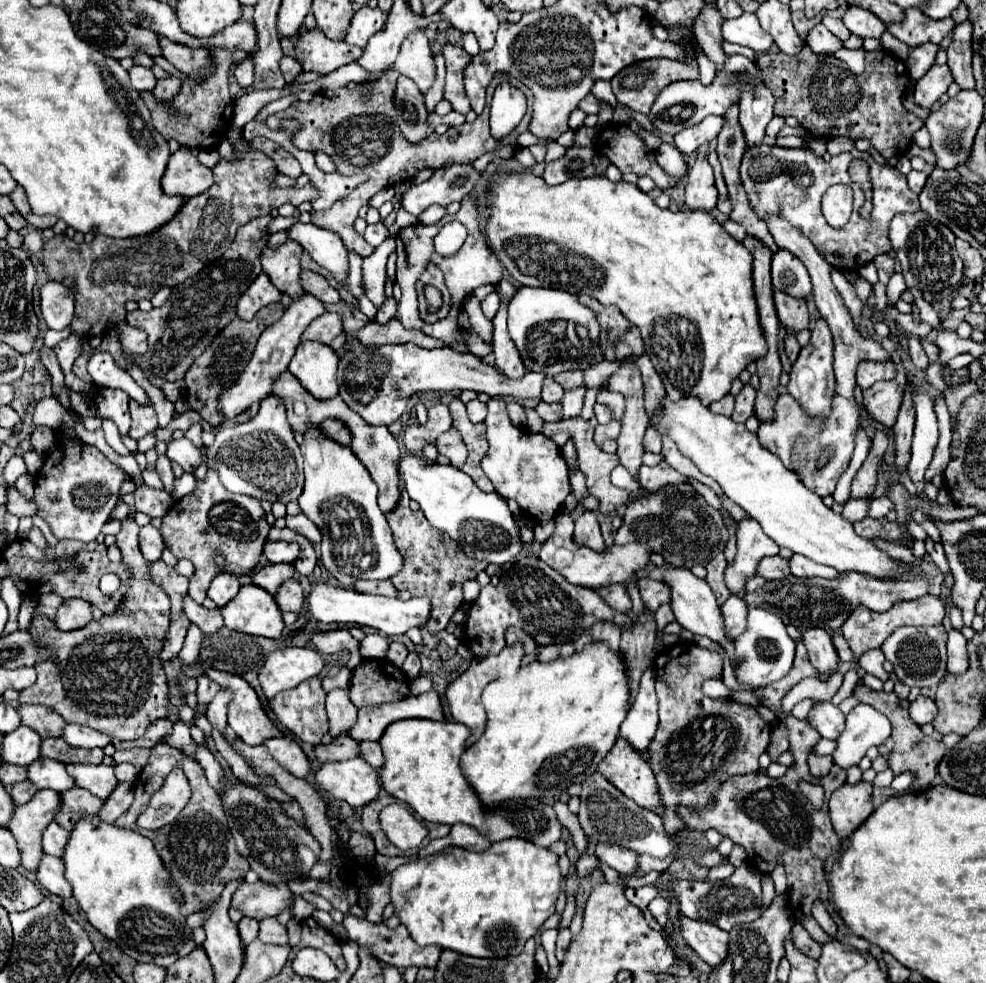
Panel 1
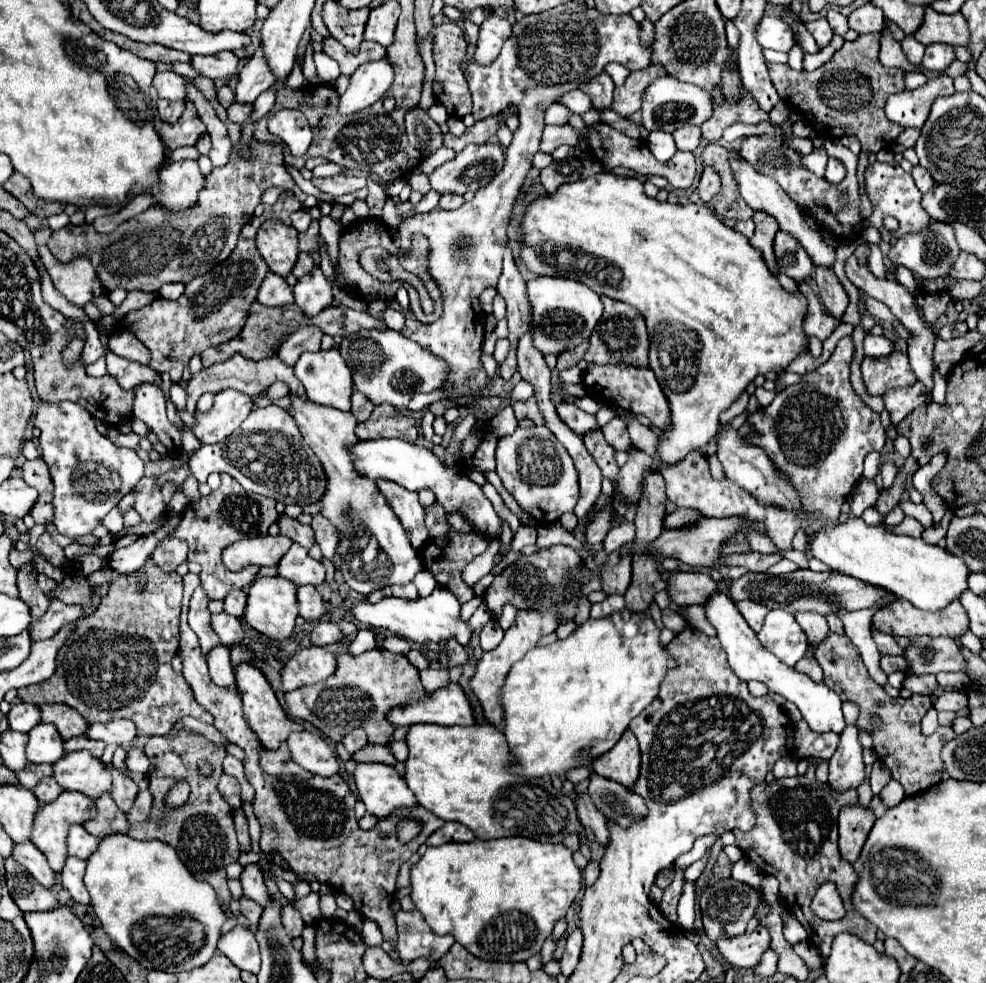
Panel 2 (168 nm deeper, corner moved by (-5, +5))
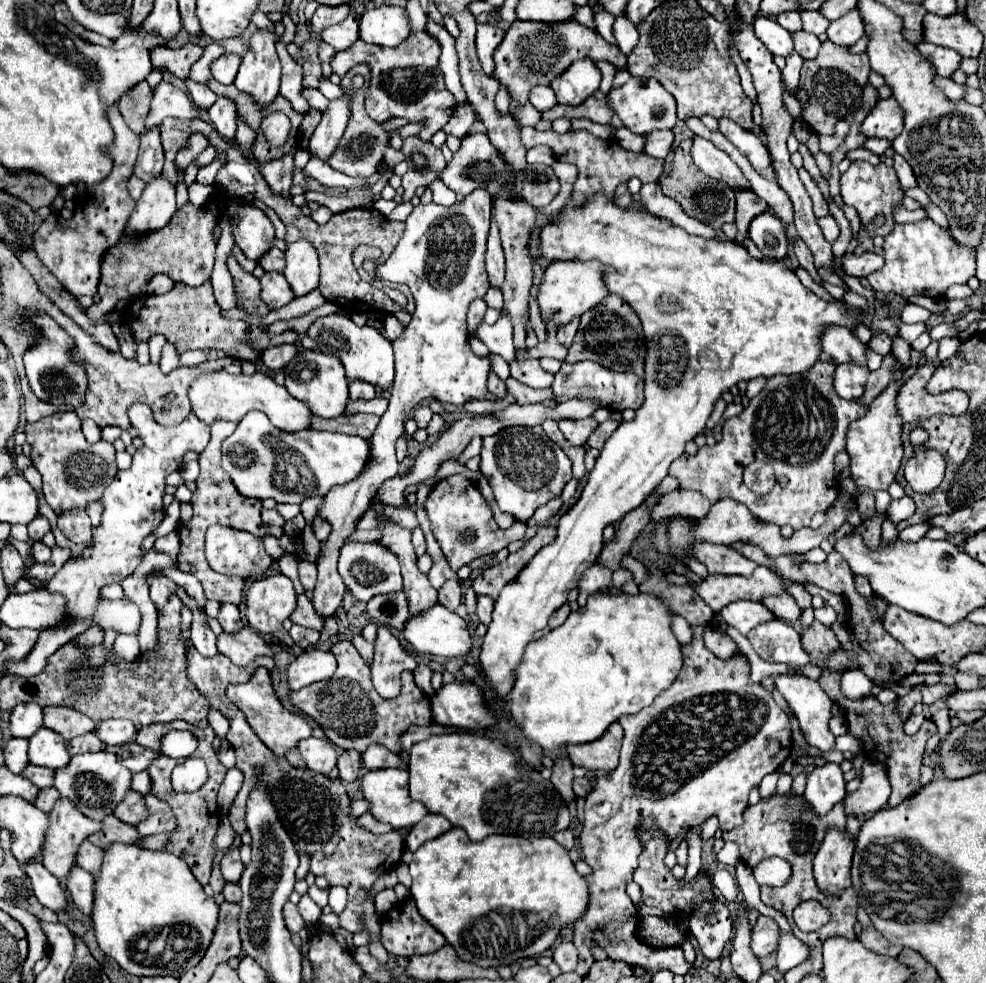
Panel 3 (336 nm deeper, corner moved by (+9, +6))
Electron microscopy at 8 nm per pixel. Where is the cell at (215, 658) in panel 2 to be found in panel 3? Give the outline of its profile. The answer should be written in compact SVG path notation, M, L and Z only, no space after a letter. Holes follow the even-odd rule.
M184 600L184 604L192 610L194 620L190 626L190 642L192 646L202 654L202 656L214 656L218 654L216 648L216 634L204 624L204 614L200 612L200 608L192 608L192 600Z

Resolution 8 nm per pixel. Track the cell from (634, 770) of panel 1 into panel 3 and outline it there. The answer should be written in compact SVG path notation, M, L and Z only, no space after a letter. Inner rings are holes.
M612 724L600 740L592 744L578 744L568 748L568 756L574 766L582 766L586 770L612 770L618 764L618 754L622 746L622 728L620 724Z

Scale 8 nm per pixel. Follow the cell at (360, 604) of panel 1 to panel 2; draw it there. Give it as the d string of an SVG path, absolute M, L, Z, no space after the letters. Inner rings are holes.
M436 585L432 595L420 597L416 601L398 599L398 597L384 597L380 603L358 603L354 607L354 617L362 623L368 623L376 629L386 629L390 633L396 633L398 637L404 637L408 641L414 641L418 645L426 643L440 643L456 639L462 647L466 647L472 639L472 629L466 621L460 619L460 603L446 587Z

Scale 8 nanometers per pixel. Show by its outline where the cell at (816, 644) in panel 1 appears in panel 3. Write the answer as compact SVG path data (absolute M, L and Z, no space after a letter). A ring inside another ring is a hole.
M768 596L768 600L764 600L764 606L770 608L770 612L780 618L780 620L798 620L802 610L796 604L796 600L792 596Z

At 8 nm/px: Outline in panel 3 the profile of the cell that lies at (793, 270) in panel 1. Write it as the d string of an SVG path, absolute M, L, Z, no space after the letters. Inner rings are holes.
M760 214L750 224L750 240L760 248L766 260L784 260L788 256L788 240L784 224L774 214Z

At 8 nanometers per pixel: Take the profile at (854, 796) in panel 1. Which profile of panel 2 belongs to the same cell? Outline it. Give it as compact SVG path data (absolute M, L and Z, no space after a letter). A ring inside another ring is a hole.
M854 805L854 807L844 807L840 811L838 849L842 859L846 859L848 863L854 863L858 859L872 825L874 825L872 809L862 809L860 805Z

